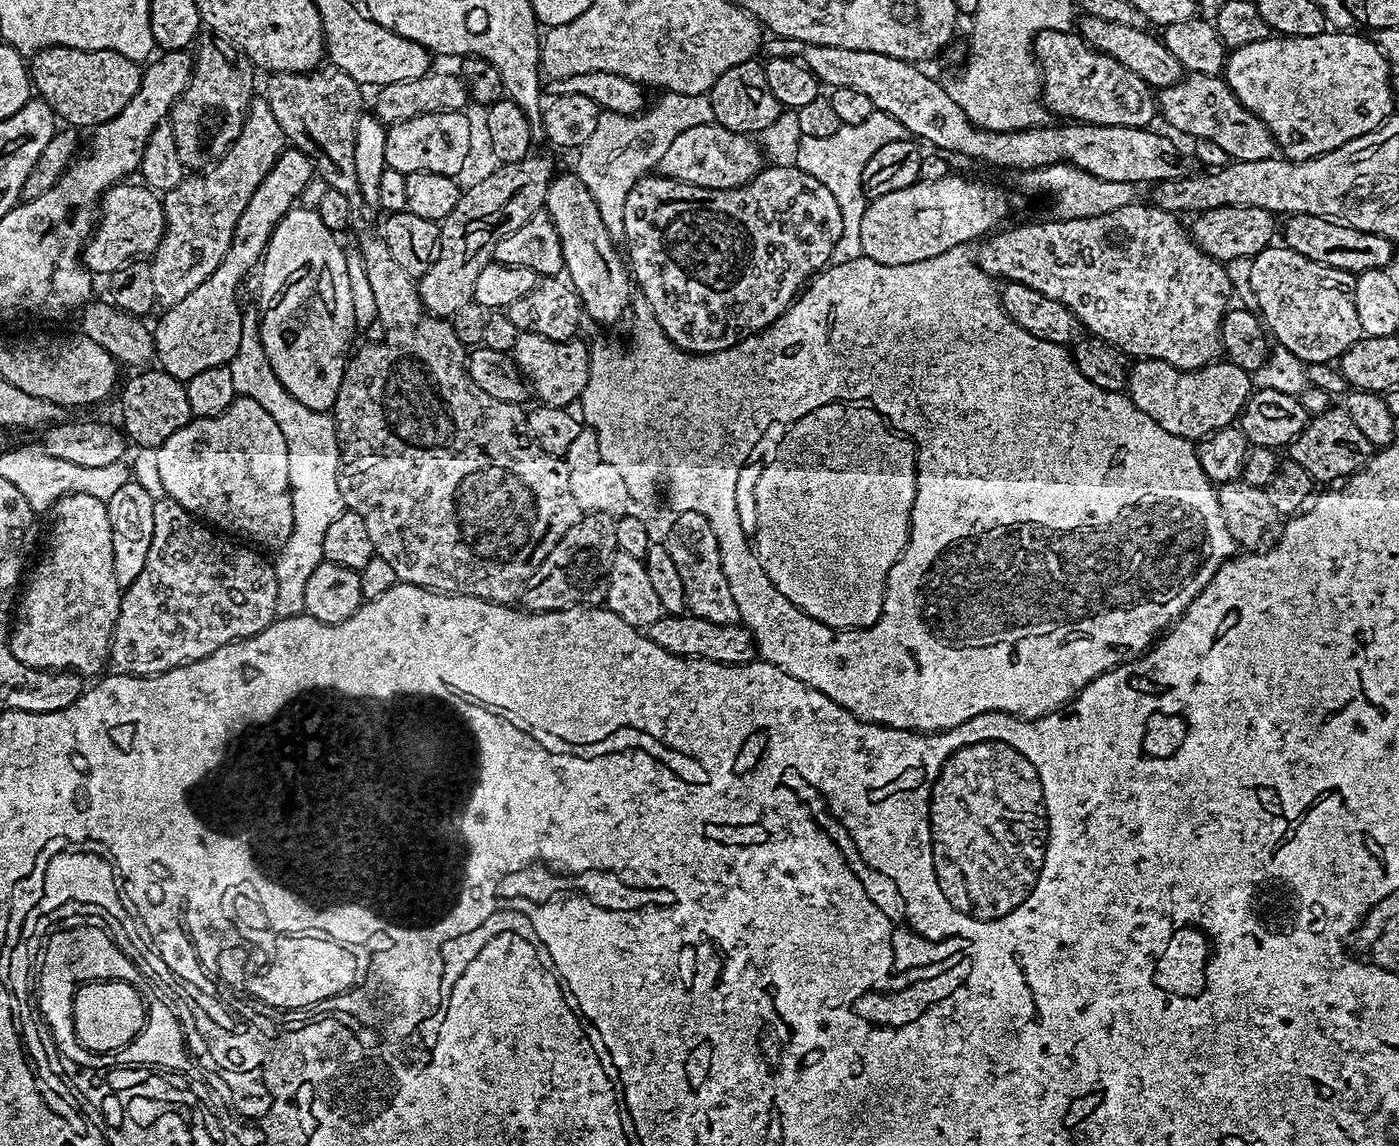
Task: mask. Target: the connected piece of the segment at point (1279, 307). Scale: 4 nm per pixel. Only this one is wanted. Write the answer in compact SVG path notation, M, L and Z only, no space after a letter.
M1283 246L1266 247L1257 256L1253 256L1252 260L1249 280L1250 290L1253 291L1252 300L1260 307L1258 312L1267 331L1272 336L1276 335L1275 343L1286 346L1305 365L1324 364L1327 360L1339 361L1351 344L1362 339L1358 310L1354 302L1356 276L1353 273L1310 262L1310 258L1302 258L1302 254Z

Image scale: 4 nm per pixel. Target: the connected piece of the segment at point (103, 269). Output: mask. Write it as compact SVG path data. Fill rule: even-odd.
M117 182L104 193L98 204L100 225L92 237L87 237L82 249L84 267L97 277L107 278L133 257L144 258L155 253L164 236L164 205L161 197L143 183L128 183L132 182Z

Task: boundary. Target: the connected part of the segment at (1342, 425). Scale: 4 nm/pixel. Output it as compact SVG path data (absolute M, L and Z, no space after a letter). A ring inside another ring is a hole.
M1330 406L1325 412L1317 412L1309 419L1305 428L1287 446L1286 452L1291 460L1302 466L1302 470L1306 470L1313 481L1320 483L1321 480L1324 486L1328 486L1343 481L1357 471L1373 448L1373 444L1366 442L1362 430L1354 426L1350 414L1343 407Z

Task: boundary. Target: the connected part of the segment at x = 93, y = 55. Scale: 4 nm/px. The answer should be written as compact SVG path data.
M67 46L39 49L30 60L30 80L61 121L73 129L95 129L117 116L138 94L142 68L114 50L82 50Z

